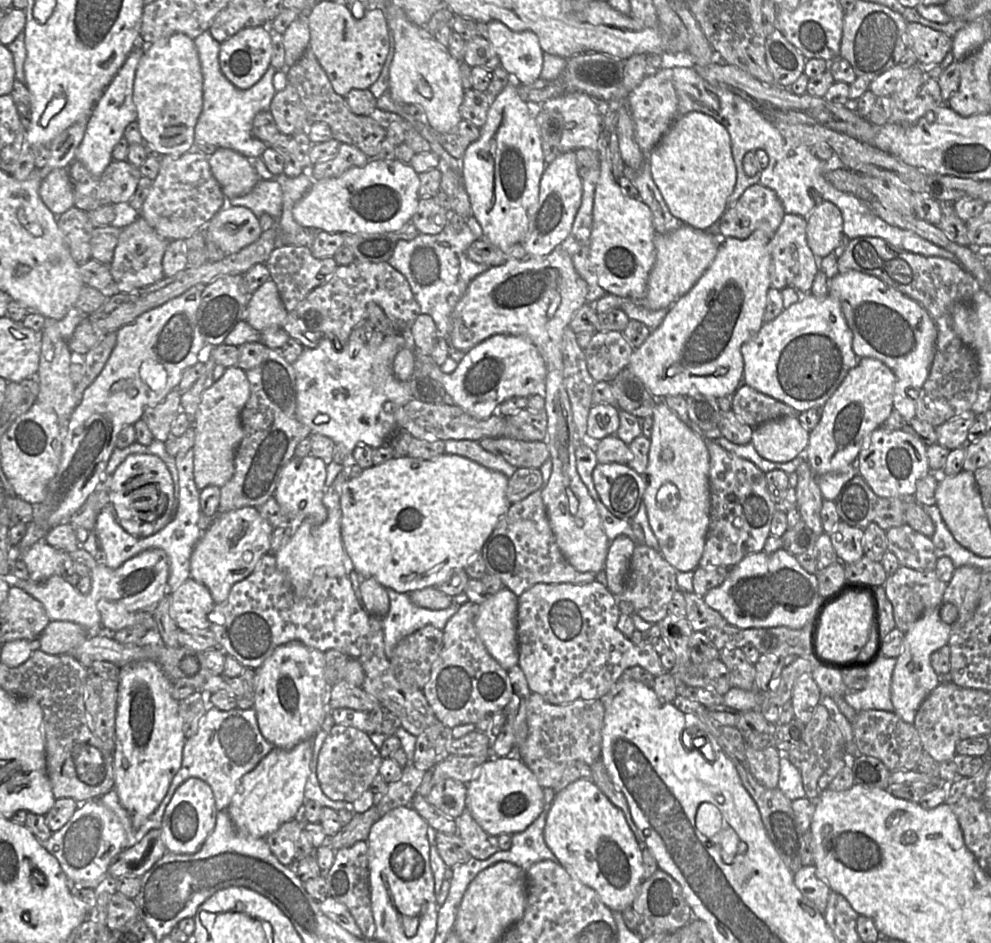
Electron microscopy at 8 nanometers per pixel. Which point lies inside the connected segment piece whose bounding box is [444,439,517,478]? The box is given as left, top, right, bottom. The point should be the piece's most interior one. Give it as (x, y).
(472, 450)

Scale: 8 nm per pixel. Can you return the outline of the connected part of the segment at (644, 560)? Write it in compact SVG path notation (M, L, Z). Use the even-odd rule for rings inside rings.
M644 543L636 544L623 591L617 599L631 602L635 613L643 620L653 624L658 623L668 614L669 603L678 589L676 573L677 570L664 559L659 551Z

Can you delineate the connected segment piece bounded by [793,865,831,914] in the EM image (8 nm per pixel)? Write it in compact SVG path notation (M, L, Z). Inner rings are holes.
M814 865L803 866L794 873L793 878L799 891L824 914L831 889L827 882L819 876L816 867Z

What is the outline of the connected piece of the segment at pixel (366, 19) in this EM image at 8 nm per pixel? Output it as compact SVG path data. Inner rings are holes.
M331 1L318 2L307 18L309 48L326 72L334 91L343 98L353 89L369 89L378 79L389 52L389 26L384 11L370 9L363 18L355 18L346 5Z

